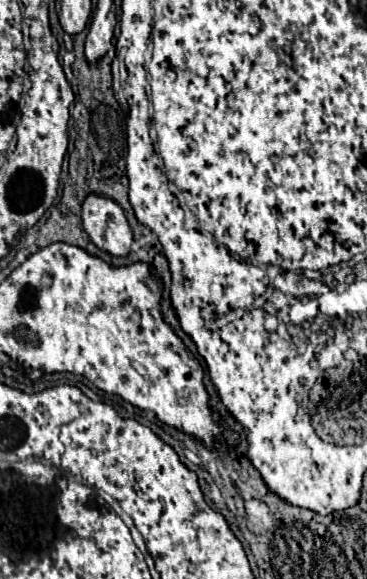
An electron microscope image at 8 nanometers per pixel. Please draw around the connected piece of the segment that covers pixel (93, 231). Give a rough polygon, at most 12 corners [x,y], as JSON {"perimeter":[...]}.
{"perimeter":[[89,195],[81,217],[101,251],[125,257],[133,231],[113,199]]}

